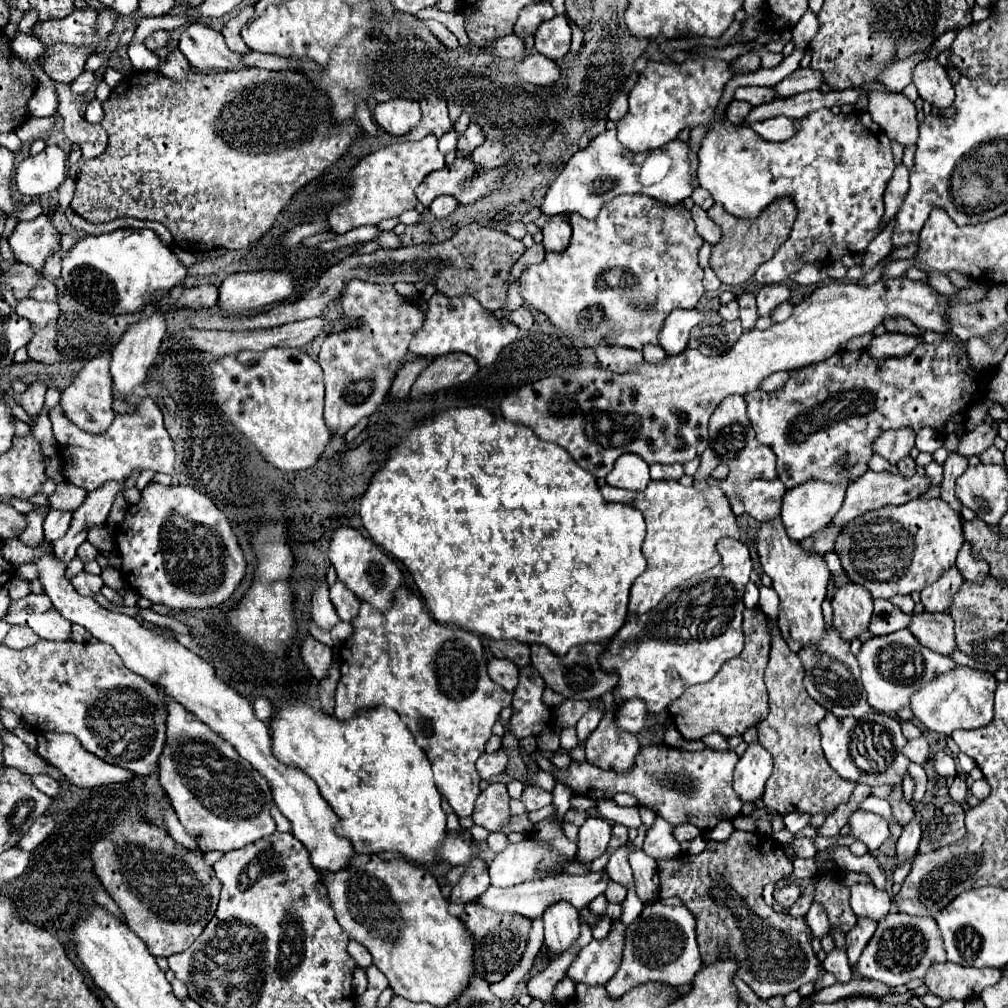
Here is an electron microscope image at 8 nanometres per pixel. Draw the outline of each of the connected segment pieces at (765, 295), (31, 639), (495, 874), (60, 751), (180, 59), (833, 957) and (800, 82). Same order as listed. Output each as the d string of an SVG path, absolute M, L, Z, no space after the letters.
M776 285L776 287L762 287L758 293L758 315L768 317L780 303L784 303L790 297L788 287Z
M14 625L8 633L8 637L4 639L4 645L8 645L10 649L26 649L30 645L34 645L40 637L30 631L28 627L20 627L20 625Z
M526 837L520 843L510 843L490 863L490 883L496 887L510 887L528 879L536 879L536 867L552 867L552 875L560 873L566 863L556 859L554 851L544 851L536 839Z
M38 733L38 755L42 759L46 759L50 765L54 765L56 769L60 769L64 773L64 777L78 785L78 787L100 787L100 785L110 785L110 783L122 783L122 781L128 781L132 779L134 775L130 771L124 771L116 765L110 765L102 759L98 759L96 755L88 753L80 741L70 735L70 733Z
M168 45L168 49L170 49L170 55L168 55L168 59L160 61L158 71L160 71L164 77L168 77L168 79L180 81L180 79L184 79L184 75L186 75L192 67L188 65L188 61L184 59L184 55L178 51L176 45Z
M834 949L822 963L822 967L836 977L838 983L848 983L852 979L852 969L848 967L848 957L846 951Z
M798 67L790 77L786 77L780 83L776 83L772 89L776 91L778 97L784 97L782 91L788 91L790 87L798 87L798 91L810 91L810 89L818 89L816 85L820 85L820 83L824 83L824 81L820 79L818 73L814 73L812 69Z

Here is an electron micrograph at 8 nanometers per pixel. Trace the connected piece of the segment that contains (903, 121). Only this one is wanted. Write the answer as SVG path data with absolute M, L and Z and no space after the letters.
M870 91L868 101L868 113L890 137L890 141L898 141L904 147L916 145L918 129L916 107L912 101L908 101L902 93L888 91Z

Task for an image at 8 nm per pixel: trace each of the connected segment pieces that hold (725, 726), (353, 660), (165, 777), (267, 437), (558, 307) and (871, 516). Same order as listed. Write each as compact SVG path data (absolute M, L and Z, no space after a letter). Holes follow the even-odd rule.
M760 607L746 609L744 613L744 651L724 663L710 681L688 687L682 697L668 705L668 713L684 739L702 739L710 733L722 733L724 737L742 735L768 715L768 691L764 685L764 669L770 653L768 621Z
M404 587L396 591L394 605L388 613L374 611L368 603L362 603L352 627L354 635L340 649L342 675L336 689L336 719L352 719L356 711L380 705L394 709L430 759L434 781L442 797L458 817L472 815L474 801L480 795L480 775L474 767L476 759L484 753L500 711L512 701L512 695L490 679L480 637L454 625L440 625L430 617L424 603Z
M164 695L164 701L168 707L168 731L160 755L160 783L180 823L198 841L198 847L204 853L228 853L272 835L276 823L270 817L272 791L268 781L250 763L244 763L230 743L218 739L208 725L172 703L168 695Z
M268 349L264 353L240 351L212 363L214 399L222 413L256 445L262 457L280 471L300 471L316 465L326 445L330 443L330 429L324 421L324 377L320 365L300 349Z
M620 195L618 199L612 199L610 203L606 203L596 219L584 219L582 215L570 215L570 225L572 225L572 239L570 245L560 251L560 253L546 253L544 261L538 265L530 265L524 275L520 277L520 295L522 299L530 305L530 309L536 309L540 313L544 313L552 325L556 329L560 329L564 333L564 337L568 337L576 347L590 347L596 349L598 345L616 345L616 347L630 347L630 349L638 349L642 351L644 345L658 345L658 333L664 325L664 319L670 315L670 311L682 307L682 309L690 309L696 307L698 299L704 295L704 287L702 287L702 269L698 265L698 251L704 243L704 239L696 233L694 221L690 217L690 211L684 205L664 205L658 203L656 199L650 199L646 195ZM610 269L618 269L620 271L620 283L616 287L610 287L604 279L604 273Z
M912 499L900 507L882 507L880 511L870 511L868 515L862 515L860 519L854 519L840 531L836 539L836 553L842 561L842 567L846 575L868 589L872 599L890 599L894 595L910 595L914 591L922 591L926 585L940 579L944 571L948 571L956 555L964 543L962 533L962 519L944 503L938 499Z

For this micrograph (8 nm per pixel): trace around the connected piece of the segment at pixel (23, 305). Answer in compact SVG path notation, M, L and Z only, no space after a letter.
M24 299L18 303L16 307L16 313L24 319L28 319L30 323L38 325L38 327L44 327L46 323L58 319L60 315L60 307L58 303L42 303L42 301L34 301L34 299Z

